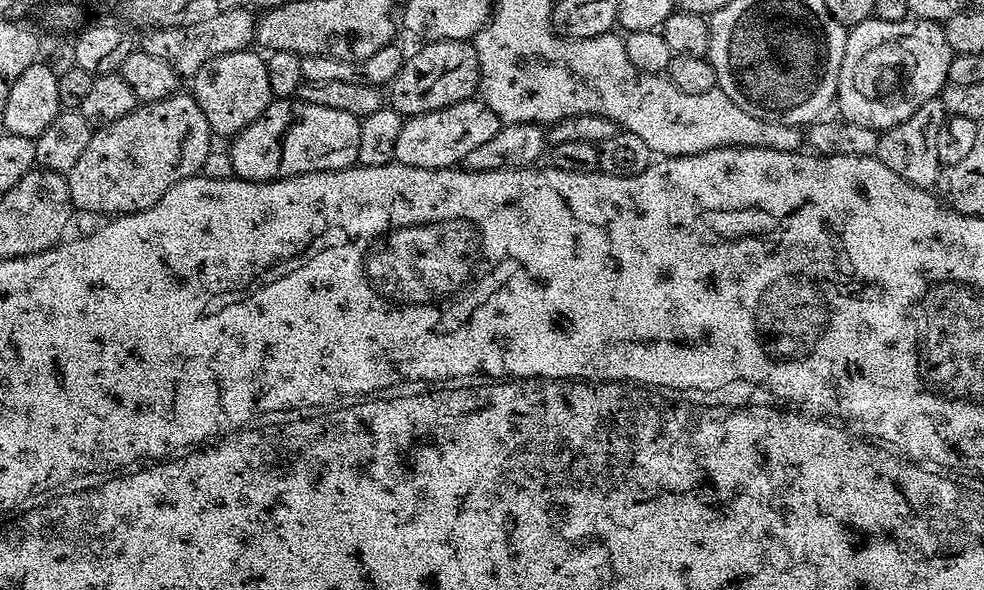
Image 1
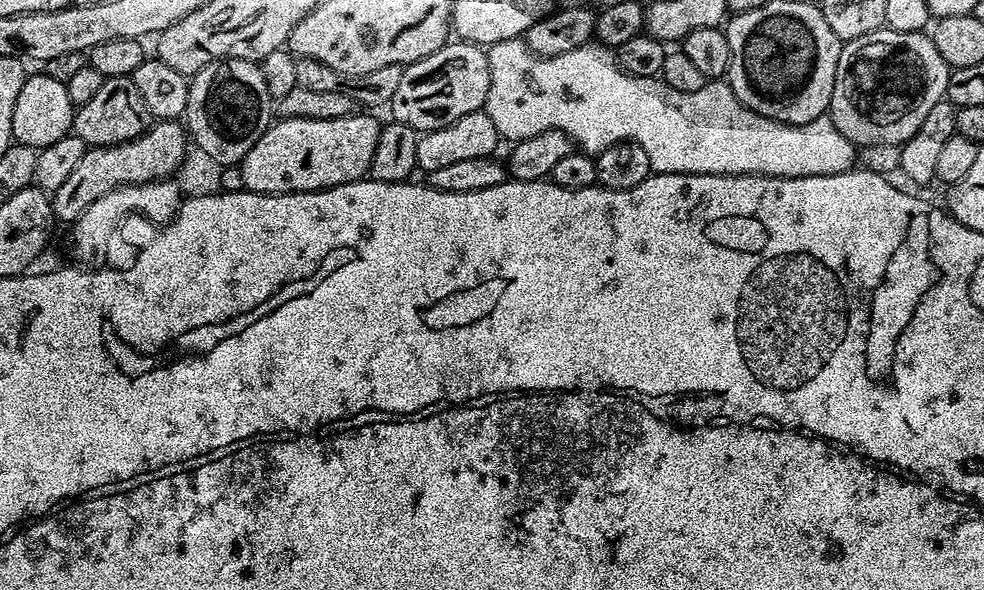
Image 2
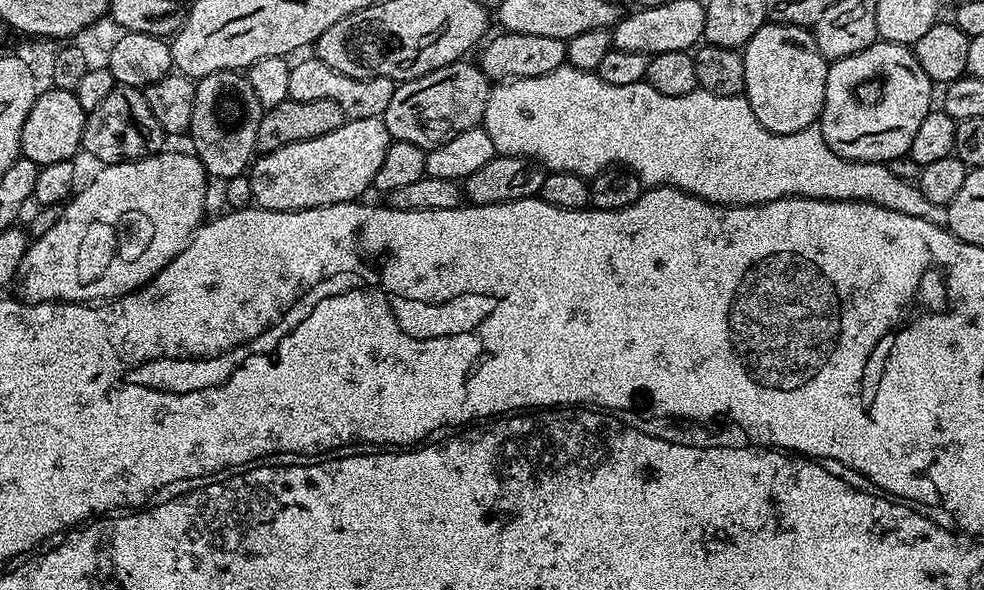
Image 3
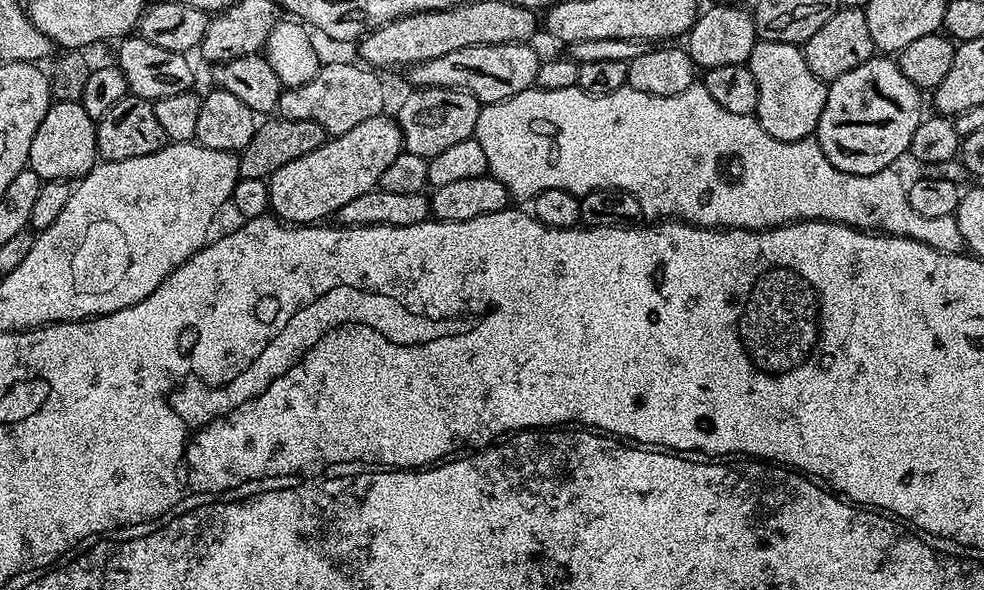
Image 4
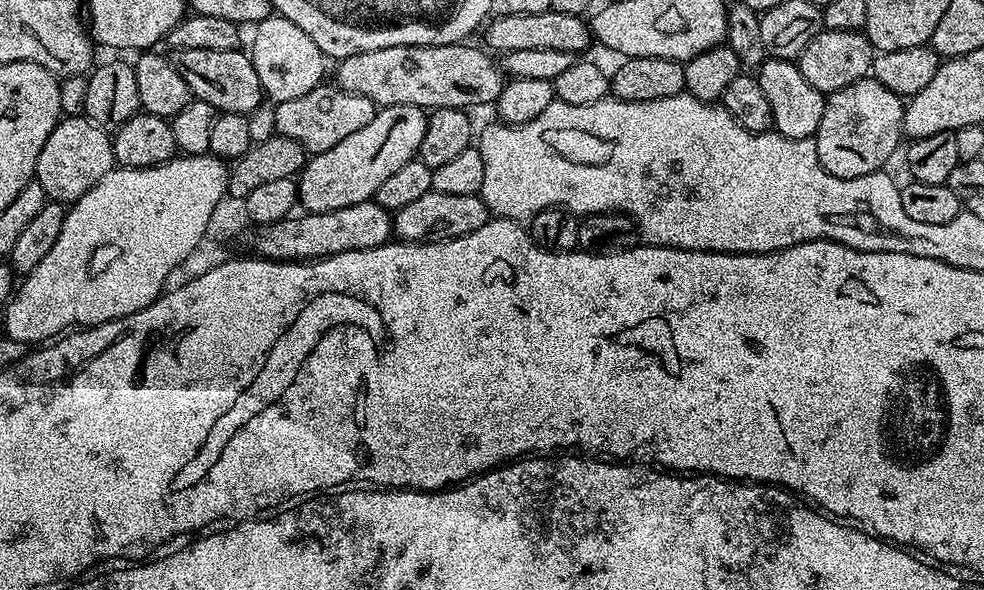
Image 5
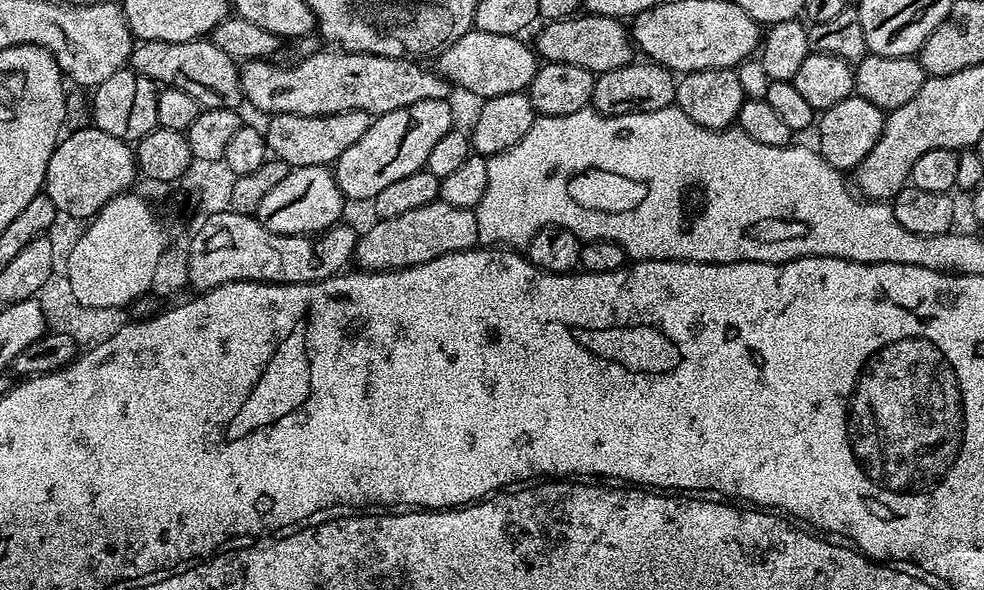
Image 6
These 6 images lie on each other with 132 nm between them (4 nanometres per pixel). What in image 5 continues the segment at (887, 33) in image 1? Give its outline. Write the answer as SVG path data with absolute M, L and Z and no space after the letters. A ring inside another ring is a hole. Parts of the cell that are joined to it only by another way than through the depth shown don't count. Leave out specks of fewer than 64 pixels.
M871 78L859 80L831 93L824 101L822 122L818 122L814 137L821 166L838 178L858 178L881 171L885 167L884 163L895 154L896 147L904 136L904 105L905 101L898 94L894 94L894 90L886 90L882 82Z

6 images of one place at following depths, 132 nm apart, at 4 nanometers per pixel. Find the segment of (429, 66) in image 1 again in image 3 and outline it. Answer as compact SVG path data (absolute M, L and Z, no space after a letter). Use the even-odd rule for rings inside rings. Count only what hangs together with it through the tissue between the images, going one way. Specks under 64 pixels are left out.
M461 58L430 74L397 83L394 98L390 98L390 106L386 106L382 117L389 137L414 142L414 146L427 150L442 146L442 142L450 142L450 138L458 138L462 130L481 127L486 114L490 81L470 61Z

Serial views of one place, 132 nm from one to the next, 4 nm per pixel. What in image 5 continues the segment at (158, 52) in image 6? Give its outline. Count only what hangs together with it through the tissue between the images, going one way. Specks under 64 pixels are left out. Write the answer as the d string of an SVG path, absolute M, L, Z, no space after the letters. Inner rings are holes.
M182 50L175 53L174 63L178 74L182 74L183 80L186 81L186 86L190 86L193 97L210 102L210 106L214 106L217 113L252 114L252 111L266 100L254 62L247 51Z

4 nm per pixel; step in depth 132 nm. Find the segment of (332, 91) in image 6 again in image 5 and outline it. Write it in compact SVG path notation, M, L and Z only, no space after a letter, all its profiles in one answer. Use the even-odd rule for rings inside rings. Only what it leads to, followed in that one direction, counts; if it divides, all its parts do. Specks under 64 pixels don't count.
M471 43L447 44L446 46L390 46L386 50L366 50L362 54L354 54L350 58L339 61L335 83L342 90L362 94L362 98L370 98L378 106L390 104L409 104L425 110L434 108L462 108L473 110L479 104L495 105L502 94L506 83L505 73L487 56L483 47L471 48Z

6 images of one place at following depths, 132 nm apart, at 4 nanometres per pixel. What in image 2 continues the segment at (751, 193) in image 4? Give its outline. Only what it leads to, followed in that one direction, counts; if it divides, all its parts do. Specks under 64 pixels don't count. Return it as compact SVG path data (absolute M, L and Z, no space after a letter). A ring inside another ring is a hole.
M523 39L503 40L491 45L487 49L488 61L490 62L490 94L486 94L486 102L483 111L488 113L490 122L494 122L494 130L508 142L519 142L526 138L534 138L534 134L542 134L542 130L562 130L572 140L573 145L585 154L595 154L614 146L619 140L633 140L646 150L650 158L650 166L653 173L673 172L674 174L714 174L715 176L785 176L786 178L798 178L799 176L822 176L824 174L842 174L850 172L858 164L858 148L846 138L834 126L831 115L825 114L814 118L814 122L805 124L780 124L777 120L766 118L754 110L750 110L734 94L734 90L727 82L706 82L702 90L683 92L666 86L663 80L651 76L650 78L638 78L624 71L616 61L616 53L613 49L604 47L599 42L589 42L578 46L578 50L570 50L566 54L557 56L536 56L524 43Z

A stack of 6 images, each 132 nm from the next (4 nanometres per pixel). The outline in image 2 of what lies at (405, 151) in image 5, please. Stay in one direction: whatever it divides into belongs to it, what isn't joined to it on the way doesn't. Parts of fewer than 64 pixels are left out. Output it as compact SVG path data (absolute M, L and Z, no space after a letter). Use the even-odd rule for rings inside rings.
M360 115L329 120L280 118L269 124L262 138L250 146L238 165L245 189L277 196L287 192L317 192L365 179L372 166L382 124L372 117L375 115Z

